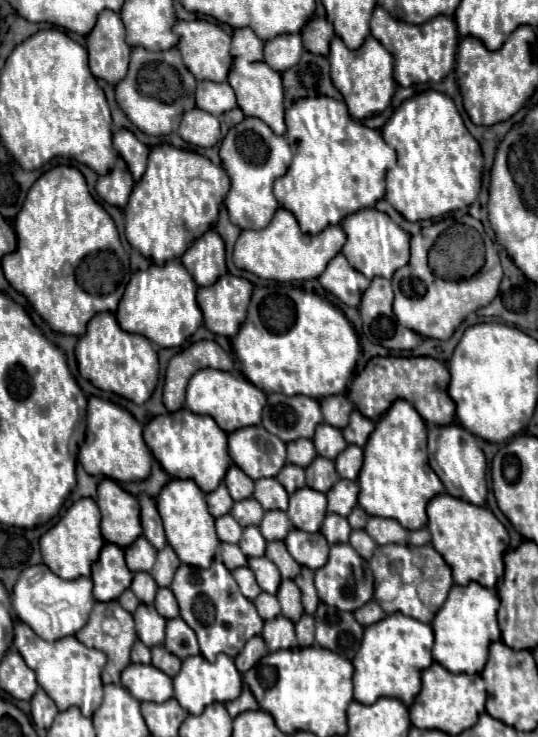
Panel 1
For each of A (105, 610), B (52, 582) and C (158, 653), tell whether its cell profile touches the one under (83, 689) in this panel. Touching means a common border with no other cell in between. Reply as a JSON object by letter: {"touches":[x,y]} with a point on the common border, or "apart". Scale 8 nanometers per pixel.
{"A":{"touches":[95,649]},"B":{"touches":[39,635]},"C":"apart"}

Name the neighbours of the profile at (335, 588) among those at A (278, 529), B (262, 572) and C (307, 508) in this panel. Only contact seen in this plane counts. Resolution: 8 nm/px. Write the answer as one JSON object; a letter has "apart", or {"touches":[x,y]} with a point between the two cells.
{"A":"apart","B":"apart","C":"apart"}

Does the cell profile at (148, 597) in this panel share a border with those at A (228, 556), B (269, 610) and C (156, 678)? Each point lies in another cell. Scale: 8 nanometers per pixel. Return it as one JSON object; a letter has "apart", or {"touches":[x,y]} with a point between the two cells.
{"A":"apart","B":"apart","C":"apart"}

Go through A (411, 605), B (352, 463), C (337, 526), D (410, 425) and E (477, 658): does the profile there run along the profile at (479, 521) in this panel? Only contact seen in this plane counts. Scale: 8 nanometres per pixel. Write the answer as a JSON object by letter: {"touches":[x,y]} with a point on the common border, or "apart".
{"A":{"touches":[444,560]},"B":"apart","C":"apart","D":{"touches":[427,504]},"E":{"touches":[477,583]}}

